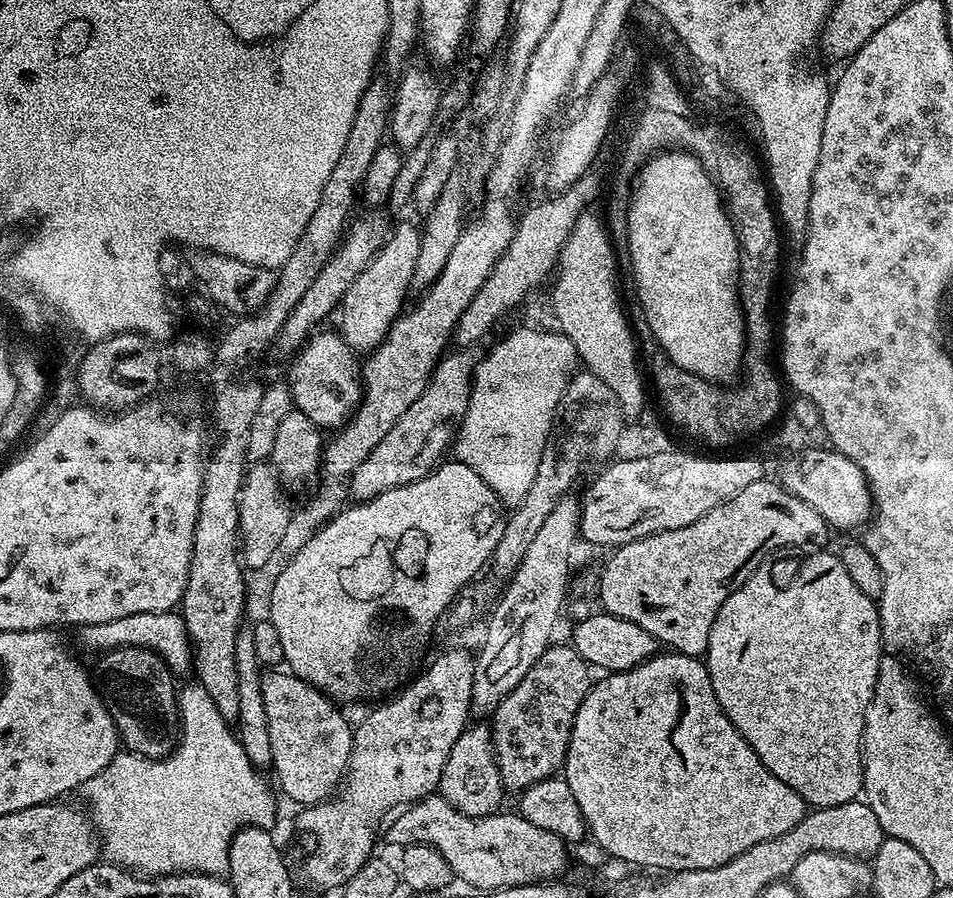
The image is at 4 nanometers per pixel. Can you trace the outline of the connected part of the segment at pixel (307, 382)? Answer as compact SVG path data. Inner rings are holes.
M313 331L303 347L291 357L288 365L292 365L288 368L286 380L292 390L295 411L306 414L306 418L321 430L336 430L360 405L362 372L358 367L357 353L344 343L339 331L320 331Z

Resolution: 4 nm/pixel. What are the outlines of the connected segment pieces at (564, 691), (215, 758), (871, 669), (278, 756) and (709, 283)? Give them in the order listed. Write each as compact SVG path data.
M553 643L530 666L526 678L496 707L490 717L490 727L494 733L500 782L509 793L519 794L563 769L578 706L582 706L594 683L591 674L589 664L572 649L571 643Z
M192 682L189 688L180 688L178 692L178 743L170 756L165 756L163 760L151 760L145 756L139 756L137 752L121 750L94 778L90 778L86 785L88 791L87 811L90 813L90 819L93 828L98 833L98 839L102 845L102 852L111 863L121 865L129 870L135 870L140 874L150 876L169 876L172 872L201 872L207 876L219 876L221 878L229 875L231 866L231 846L236 833L241 828L267 828L275 829L276 824L276 800L270 793L264 792L264 784L260 781L261 774L258 768L250 762L246 756L242 742L239 740L233 725L223 720L218 714L218 709L214 706L213 699L199 682Z
M816 550L813 556L808 556L800 564L800 569L792 576L792 581L785 588L779 588L772 581L772 576L767 572L767 567L761 566L749 580L738 590L722 602L718 614L714 618L714 626L710 626L710 642L706 653L706 663L710 682L714 686L714 694L730 722L746 738L746 742L758 754L762 766L774 774L790 790L794 790L803 798L805 805L813 809L842 806L846 802L857 799L864 786L864 758L862 745L864 743L864 715L870 706L870 698L874 694L874 686L878 678L878 666L882 655L882 641L880 639L880 610L877 601L866 598L854 581L846 574L842 567L839 555L832 556L828 550Z
M287 670L262 675L261 686L273 746L271 767L276 768L281 790L299 806L321 804L333 795L349 769L353 725L323 692Z
M669 150L653 155L638 173L638 183L632 194L632 205L628 207L628 242L626 251L632 259L632 280L636 283L636 296L640 299L640 308L644 311L644 320L652 331L654 339L660 343L659 351L672 360L682 370L693 372L703 380L711 380L721 386L737 379L744 359L744 313L740 307L740 246L736 242L736 231L732 228L732 220L728 217L726 205L716 185L708 176L708 171L701 166L696 157L689 152Z

